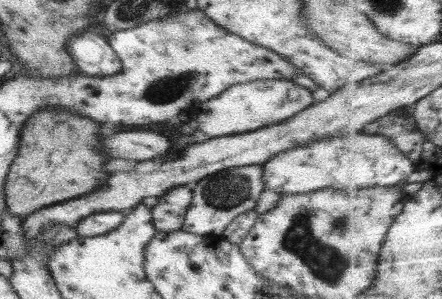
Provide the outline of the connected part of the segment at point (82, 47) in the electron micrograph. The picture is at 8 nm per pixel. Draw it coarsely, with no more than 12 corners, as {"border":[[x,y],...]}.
{"border":[[75,34],[65,47],[82,74],[107,78],[121,59],[101,35]]}

